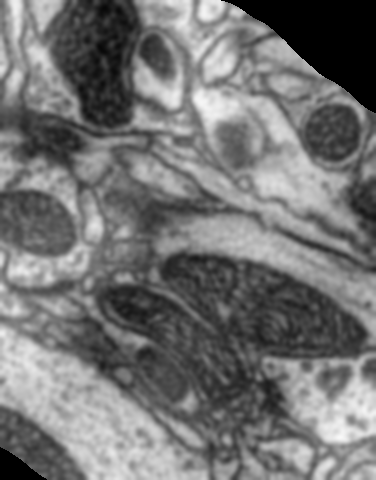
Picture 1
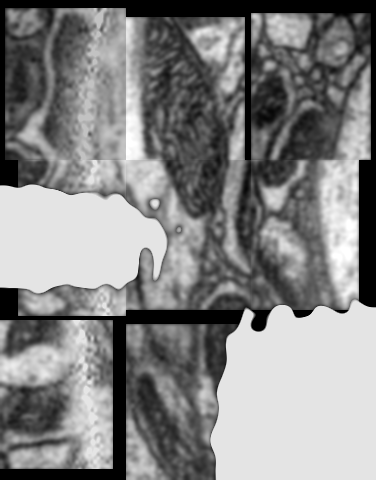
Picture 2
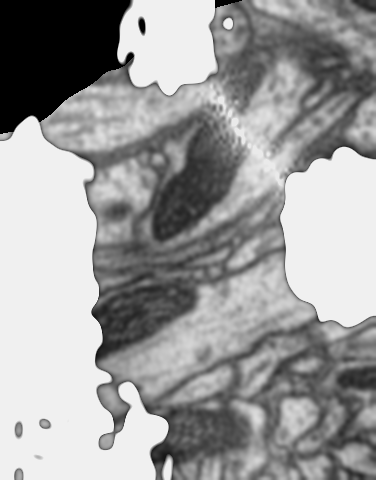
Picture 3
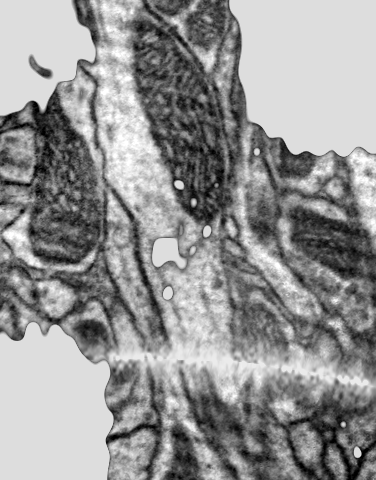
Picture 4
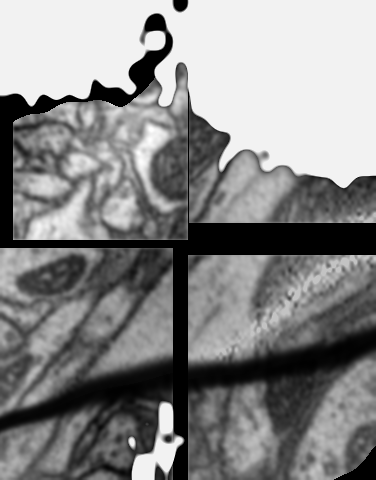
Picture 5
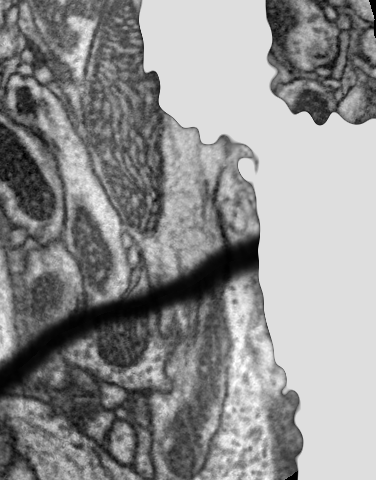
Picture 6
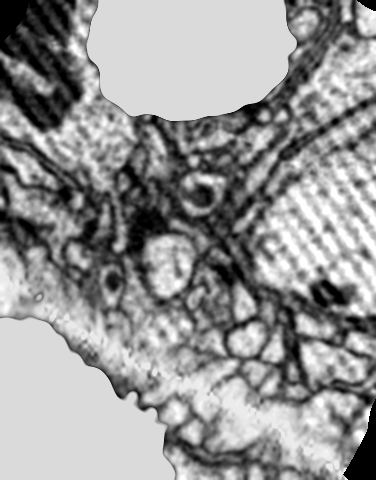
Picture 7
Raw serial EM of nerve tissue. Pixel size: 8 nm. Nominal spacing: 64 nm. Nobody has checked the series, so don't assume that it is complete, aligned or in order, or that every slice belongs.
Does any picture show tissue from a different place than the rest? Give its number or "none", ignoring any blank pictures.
7

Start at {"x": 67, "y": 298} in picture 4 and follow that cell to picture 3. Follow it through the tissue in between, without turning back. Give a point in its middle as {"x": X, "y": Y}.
{"x": 298, "y": 414}

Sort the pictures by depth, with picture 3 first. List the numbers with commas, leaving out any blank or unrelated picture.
3, 5, 4, 6, 2, 1

